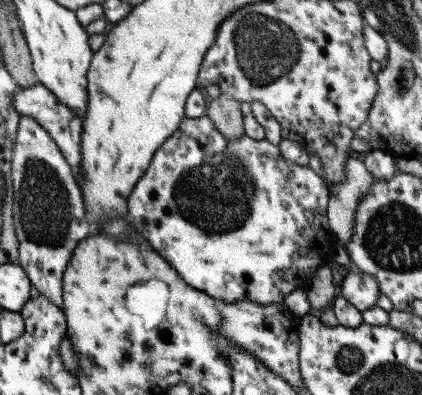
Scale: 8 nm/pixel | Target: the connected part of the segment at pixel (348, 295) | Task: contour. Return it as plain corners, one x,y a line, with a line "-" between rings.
350,267
339,288
340,298
359,311
367,310
375,305
379,288
373,276
363,274
361,270

